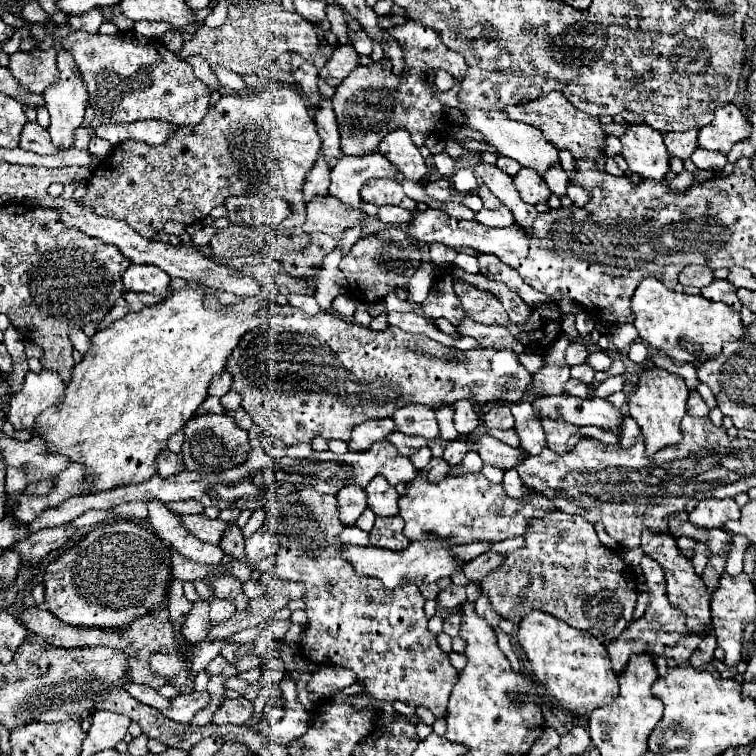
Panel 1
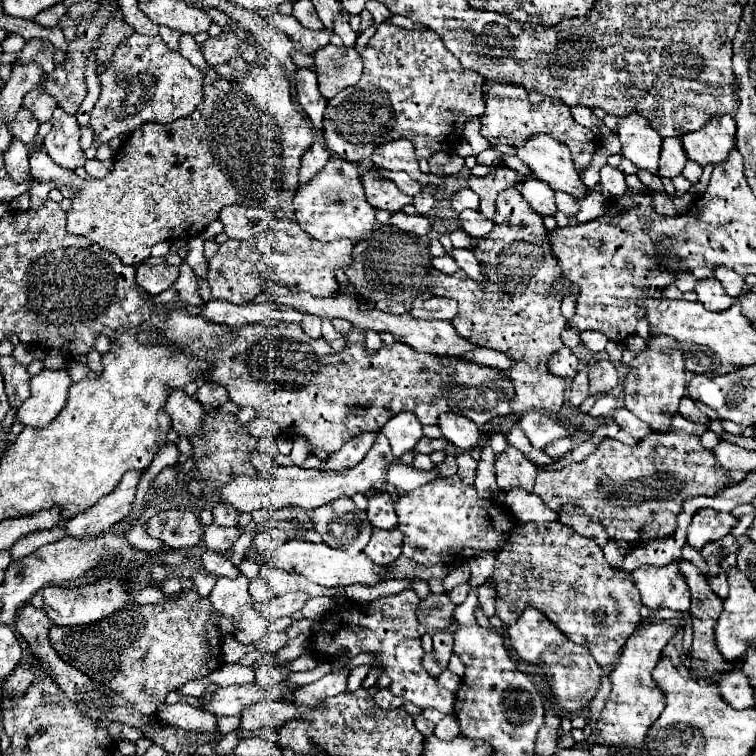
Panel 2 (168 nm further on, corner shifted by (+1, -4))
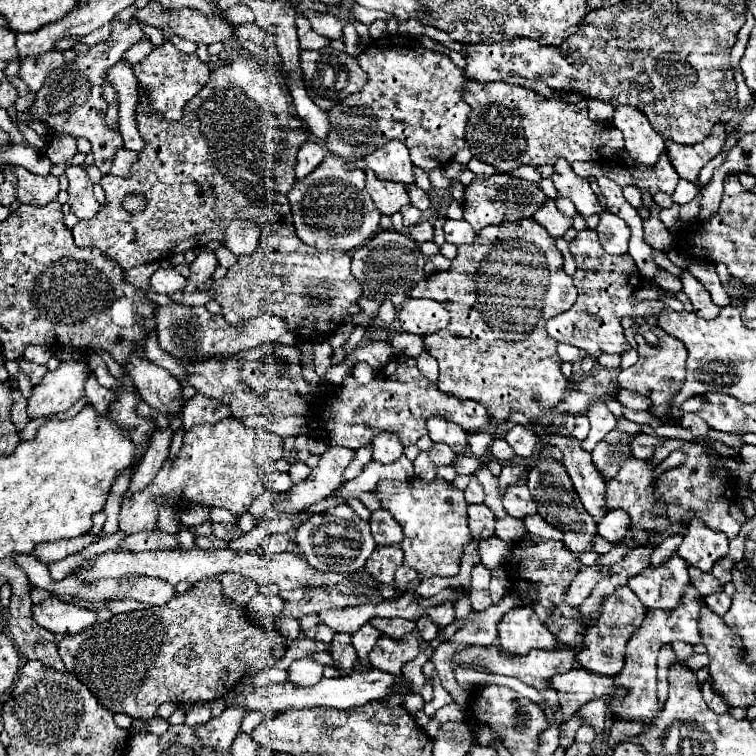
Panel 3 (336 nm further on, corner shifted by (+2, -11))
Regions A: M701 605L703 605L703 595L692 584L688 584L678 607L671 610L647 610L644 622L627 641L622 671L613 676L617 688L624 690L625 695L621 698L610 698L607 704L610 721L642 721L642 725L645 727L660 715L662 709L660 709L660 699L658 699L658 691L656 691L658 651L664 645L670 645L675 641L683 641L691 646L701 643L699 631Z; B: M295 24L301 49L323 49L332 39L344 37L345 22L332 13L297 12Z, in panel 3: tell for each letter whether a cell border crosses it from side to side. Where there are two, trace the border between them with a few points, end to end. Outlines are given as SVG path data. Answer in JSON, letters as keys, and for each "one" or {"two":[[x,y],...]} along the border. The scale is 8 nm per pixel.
{"A":"one","B":{"two":[[303,13],[309,24],[330,40]]}}

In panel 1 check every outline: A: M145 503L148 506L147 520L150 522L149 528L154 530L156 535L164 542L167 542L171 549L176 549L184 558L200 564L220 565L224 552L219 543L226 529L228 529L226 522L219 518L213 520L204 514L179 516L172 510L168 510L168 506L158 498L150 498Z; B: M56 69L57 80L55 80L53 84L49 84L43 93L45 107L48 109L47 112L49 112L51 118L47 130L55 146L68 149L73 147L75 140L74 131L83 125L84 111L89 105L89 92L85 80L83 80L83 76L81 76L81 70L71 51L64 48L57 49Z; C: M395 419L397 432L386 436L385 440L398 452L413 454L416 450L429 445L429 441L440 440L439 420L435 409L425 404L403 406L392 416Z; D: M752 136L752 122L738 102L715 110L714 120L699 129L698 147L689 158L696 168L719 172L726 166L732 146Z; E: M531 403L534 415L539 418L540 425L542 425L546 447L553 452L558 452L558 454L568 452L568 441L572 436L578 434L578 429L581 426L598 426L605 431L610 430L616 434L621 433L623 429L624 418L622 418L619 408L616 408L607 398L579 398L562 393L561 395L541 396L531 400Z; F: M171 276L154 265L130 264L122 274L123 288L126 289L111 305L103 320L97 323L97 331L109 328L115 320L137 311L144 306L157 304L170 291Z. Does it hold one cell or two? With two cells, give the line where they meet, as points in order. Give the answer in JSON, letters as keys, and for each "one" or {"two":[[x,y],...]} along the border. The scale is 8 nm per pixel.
{"A":{"two":[[181,516],[181,523],[193,535],[218,545]]},"B":"one","C":{"two":[[397,431],[399,430],[409,435],[419,435],[429,440]]},"D":{"two":[[698,147],[718,149],[726,154]]},"E":{"two":[[539,419],[542,416],[554,417],[560,415],[578,427]]},"F":{"two":[[126,291],[146,292],[163,296]]}}

